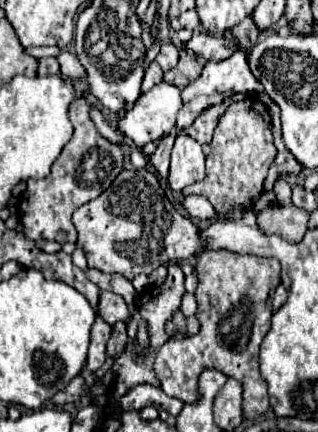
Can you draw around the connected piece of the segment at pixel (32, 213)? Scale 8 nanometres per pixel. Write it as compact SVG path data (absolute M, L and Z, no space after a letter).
M78 96L70 106L70 120L74 124L74 136L64 146L62 154L52 164L52 170L42 180L28 180L28 188L18 204L18 216L24 226L24 234L30 240L56 240L58 244L76 242L78 234L72 224L72 214L82 204L98 198L110 188L114 178L124 170L124 152L120 146L108 142L94 126L90 118L88 102Z

